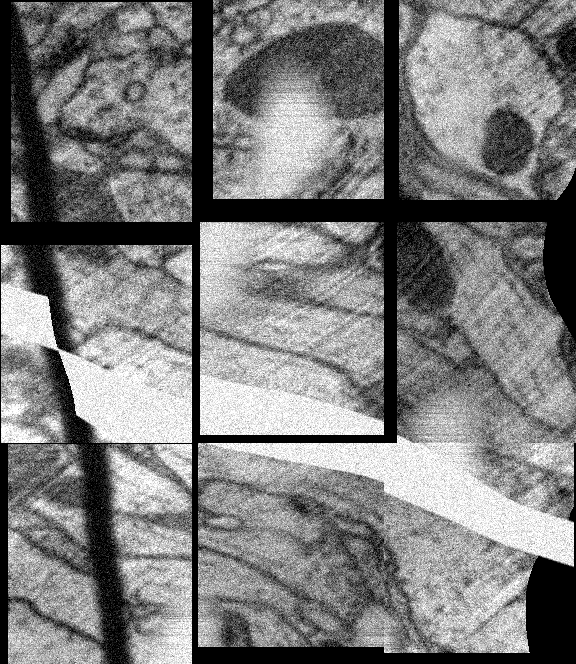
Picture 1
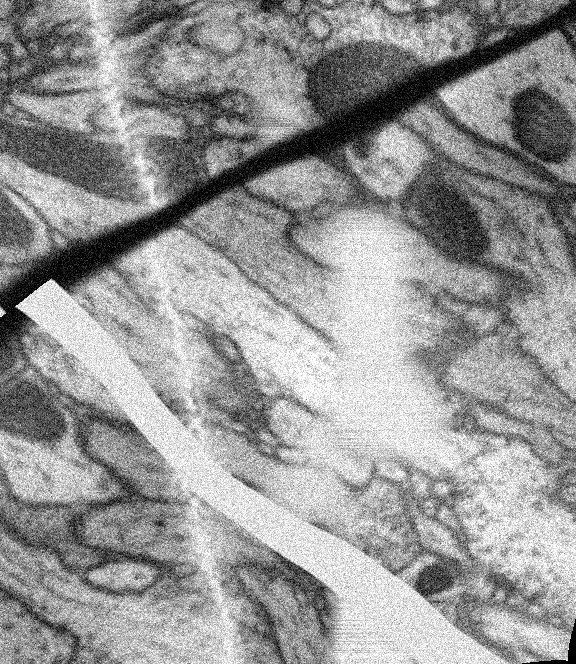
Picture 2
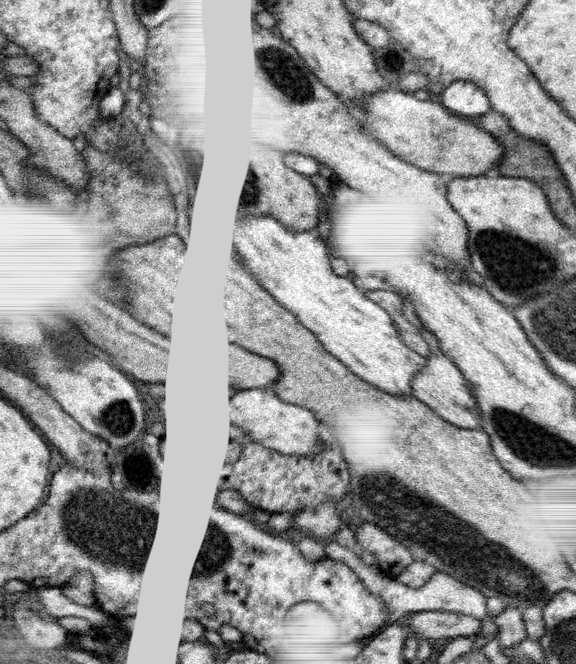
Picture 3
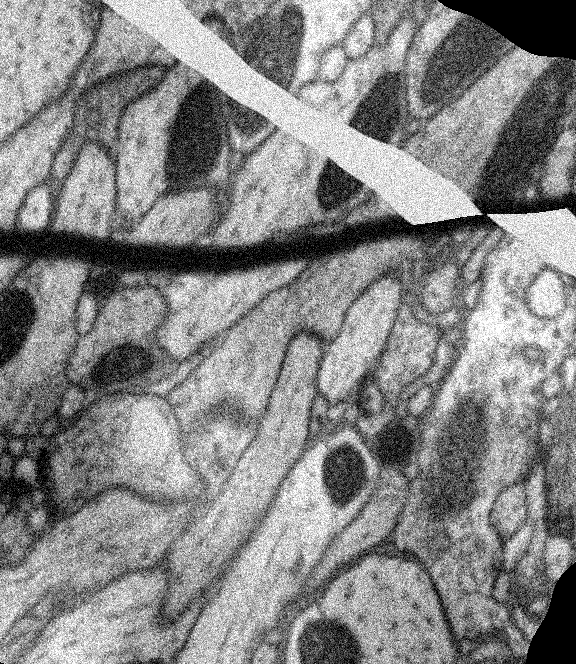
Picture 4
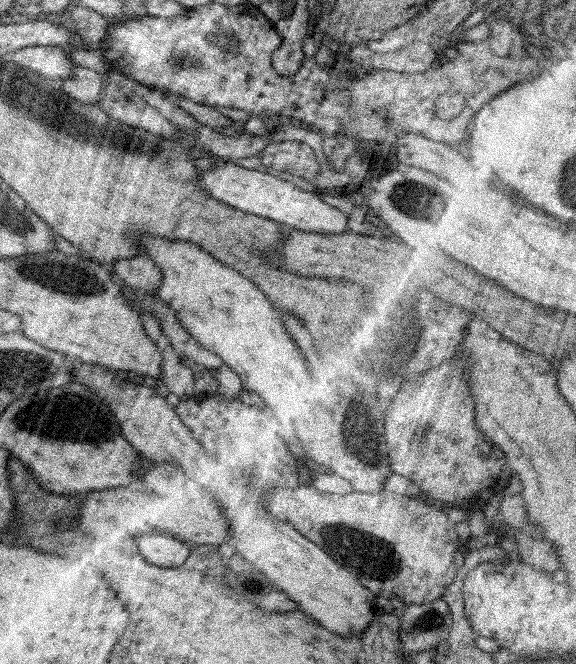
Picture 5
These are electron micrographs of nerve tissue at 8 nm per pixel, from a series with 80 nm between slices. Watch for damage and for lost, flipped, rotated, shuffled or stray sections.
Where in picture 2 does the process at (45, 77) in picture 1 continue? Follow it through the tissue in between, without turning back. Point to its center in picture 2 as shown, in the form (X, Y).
(60, 79)

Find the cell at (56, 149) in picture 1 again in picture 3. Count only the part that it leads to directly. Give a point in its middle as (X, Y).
(394, 559)

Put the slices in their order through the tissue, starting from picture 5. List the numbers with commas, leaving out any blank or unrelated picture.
5, 4, 3, 2, 1

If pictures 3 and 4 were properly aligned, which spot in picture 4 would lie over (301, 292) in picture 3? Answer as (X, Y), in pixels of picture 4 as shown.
(224, 304)

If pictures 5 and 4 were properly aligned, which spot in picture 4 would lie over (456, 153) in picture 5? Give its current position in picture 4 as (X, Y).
(387, 536)

